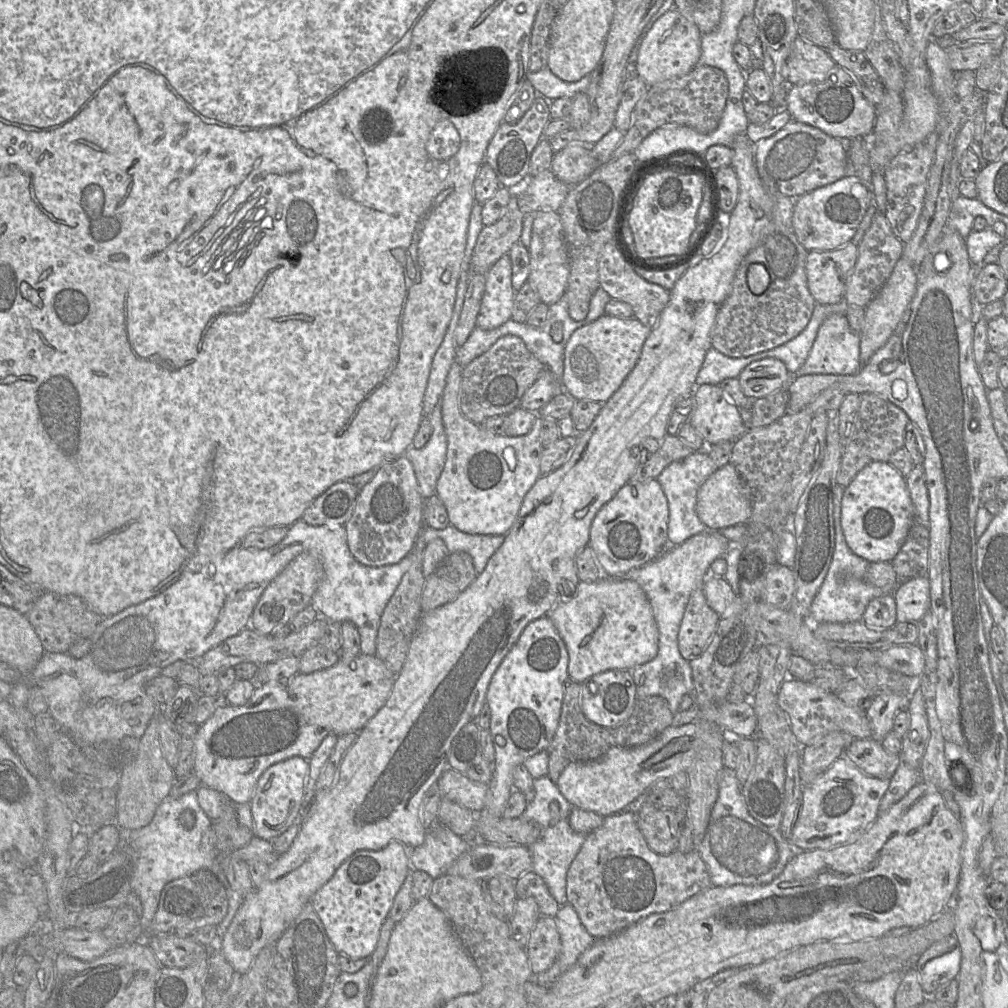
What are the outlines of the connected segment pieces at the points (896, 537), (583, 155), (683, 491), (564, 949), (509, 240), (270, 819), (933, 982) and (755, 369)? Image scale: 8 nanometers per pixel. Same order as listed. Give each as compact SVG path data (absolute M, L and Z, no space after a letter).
M888 462L865 466L844 488L841 499L841 527L850 549L869 562L891 562L899 552L913 524L915 508L905 477Z
M569 145L553 154L550 170L559 181L573 187L586 179L601 164L591 149Z
M705 449L693 452L682 460L672 462L657 477L668 502L668 541L671 546L678 546L690 537L707 531L706 525L697 515L697 494L701 485L717 469L717 465Z
M569 903L560 906L555 922L560 935L561 950L556 961L546 971L533 976L534 981L542 986L554 983L596 940L587 932Z
M511 196L504 214L494 224L484 226L478 235L471 259L470 270L485 274L511 247L519 241L523 213L517 196Z
M300 756L277 762L261 774L249 803L253 815L254 835L272 841L297 822L303 810L308 775L308 760Z
M956 948L928 961L920 970L920 984L927 996L941 986L955 980L961 966L961 951Z
M764 358L747 365L737 379L746 397L762 398L786 387L791 376L782 361Z

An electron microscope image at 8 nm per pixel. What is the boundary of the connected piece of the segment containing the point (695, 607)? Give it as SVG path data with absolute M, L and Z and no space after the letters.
M703 586L690 595L678 633L681 655L691 661L699 657L714 636L720 616L708 605Z

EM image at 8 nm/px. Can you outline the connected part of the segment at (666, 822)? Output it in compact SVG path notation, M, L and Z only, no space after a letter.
M645 803L637 814L637 824L647 845L655 853L667 855L677 850L679 823L674 811Z

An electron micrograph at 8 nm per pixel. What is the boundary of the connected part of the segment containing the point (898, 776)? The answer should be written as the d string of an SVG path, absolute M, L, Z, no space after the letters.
M901 761L890 779L889 787L881 800L879 814L887 811L904 798L910 789L920 781L922 781L920 770L914 769Z

